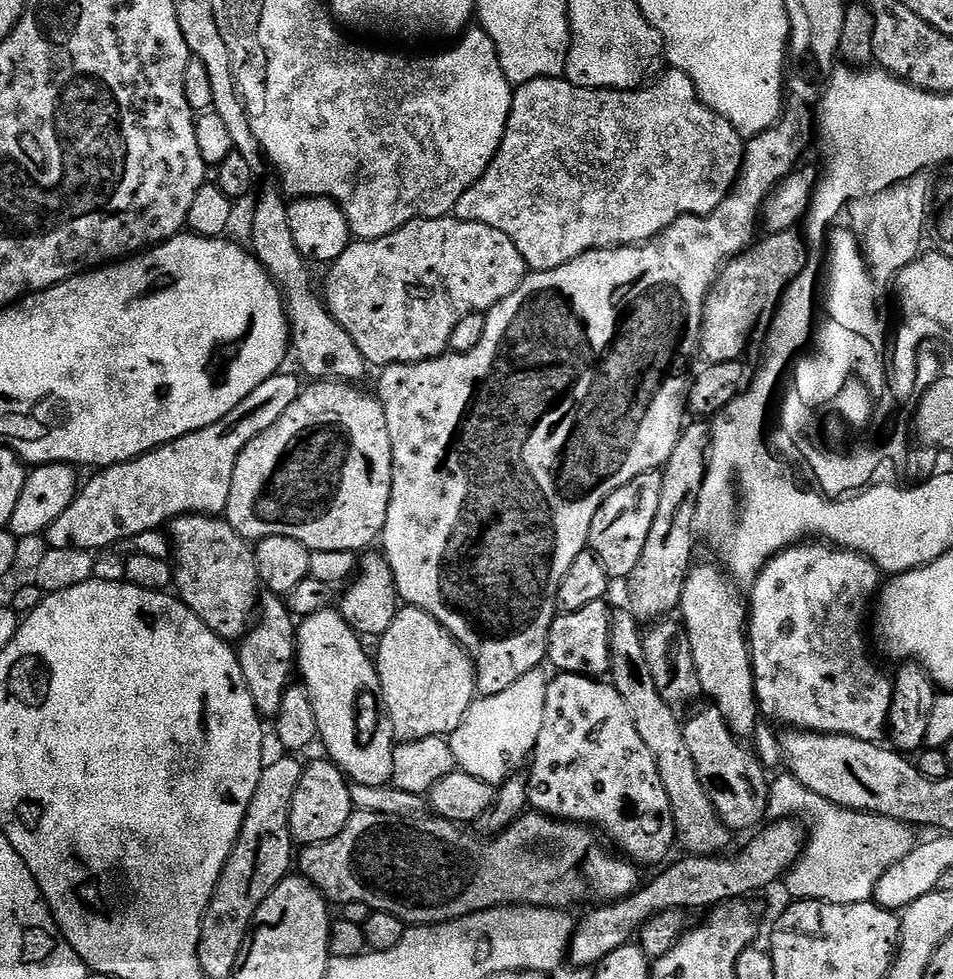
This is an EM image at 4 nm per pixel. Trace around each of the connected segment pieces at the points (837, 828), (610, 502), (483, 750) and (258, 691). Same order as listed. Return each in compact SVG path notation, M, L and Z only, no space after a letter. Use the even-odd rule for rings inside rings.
M783 774L777 780L775 777L768 793L768 816L796 818L792 816L804 815L808 815L810 835L803 854L786 877L786 885L796 900L821 900L827 904L863 904L871 901L881 878L899 860L906 858L918 843L918 837L912 833L915 831L907 824L888 820L885 816L857 814L840 808L808 790L792 775Z
M659 471L648 472L645 476L639 476L630 481L626 486L614 490L606 502L594 514L594 522L590 526L588 535L588 548L602 562L606 574L613 580L627 581L630 573L638 566L638 560L642 558L642 550L646 547L646 538L650 538L650 528L654 526L654 517L658 515L658 502L662 495L662 475Z
M537 670L518 678L510 690L502 694L480 696L472 701L466 718L450 737L456 767L482 782L500 786L525 767L526 761L536 748L538 734L542 731L542 714L546 710L546 694L549 677ZM524 764L524 765L523 765Z
M261 591L258 601L258 619L248 635L238 644L238 655L242 666L242 678L246 678L246 686L250 690L250 698L254 698L254 706L261 717L275 718L282 706L283 695L293 683L296 666L296 629L297 617L293 616L289 605L274 592Z

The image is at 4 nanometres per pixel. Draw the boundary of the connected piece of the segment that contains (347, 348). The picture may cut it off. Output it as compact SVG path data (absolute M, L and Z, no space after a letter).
M279 191L276 192L262 193L252 212L250 251L268 271L268 277L276 283L284 302L284 311L288 313L291 355L294 360L296 356L301 370L312 376L308 378L313 381L360 382L356 380L364 376L364 356L358 346L354 346L354 338L350 338L350 334L346 334L346 330L342 330L342 326L338 326L338 322L328 313L328 305L324 303L321 293L312 292L313 269L298 246L294 246L294 234L290 234L289 201Z

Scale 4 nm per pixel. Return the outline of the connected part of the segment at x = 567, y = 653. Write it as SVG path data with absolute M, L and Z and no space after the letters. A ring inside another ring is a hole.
M604 600L590 602L582 610L560 612L554 618L548 635L547 663L553 664L557 673L569 672L575 676L604 678L610 673L610 626L612 612Z

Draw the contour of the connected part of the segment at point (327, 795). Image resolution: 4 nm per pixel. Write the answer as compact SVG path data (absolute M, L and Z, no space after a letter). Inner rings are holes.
M327 758L316 760L312 765L309 763L298 782L298 790L294 790L294 802L290 810L290 831L292 832L293 841L297 845L307 846L310 844L324 844L327 840L333 840L344 829L353 811L352 789L344 773Z

